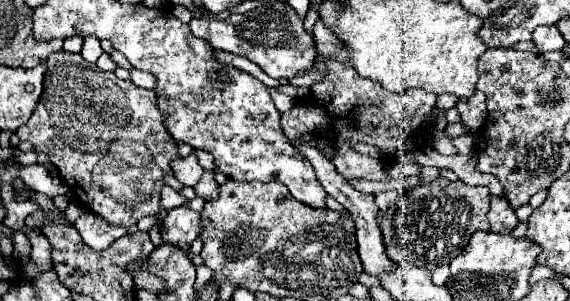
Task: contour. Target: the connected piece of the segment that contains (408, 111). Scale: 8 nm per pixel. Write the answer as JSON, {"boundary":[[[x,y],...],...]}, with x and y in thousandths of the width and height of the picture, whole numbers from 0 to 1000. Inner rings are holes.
{"boundary":[[[567,63],[553,76],[553,136],[556,136],[556,203],[570,209],[570,256],[542,289],[546,336],[514,349],[511,369],[493,375],[496,442],[511,468],[532,468],[535,482],[556,488],[574,528],[584,535],[591,515],[595,475],[609,468],[612,495],[623,495],[623,475],[644,475],[665,488],[675,535],[686,535],[704,482],[721,455],[721,435],[739,435],[746,402],[763,362],[767,316],[742,296],[718,296],[711,309],[686,309],[668,289],[658,262],[633,256],[616,209],[588,203],[588,183],[605,156],[591,116],[577,96]],[[567,482],[574,482],[567,495]]]}

